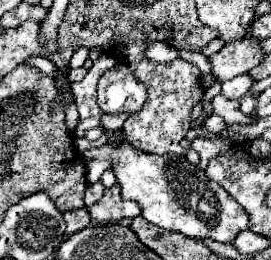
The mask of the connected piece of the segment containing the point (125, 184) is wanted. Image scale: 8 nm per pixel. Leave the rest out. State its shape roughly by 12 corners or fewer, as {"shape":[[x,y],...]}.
{"shape":[[123,140],[109,160],[123,198],[155,226],[231,242],[249,228],[219,182],[179,154]]}

